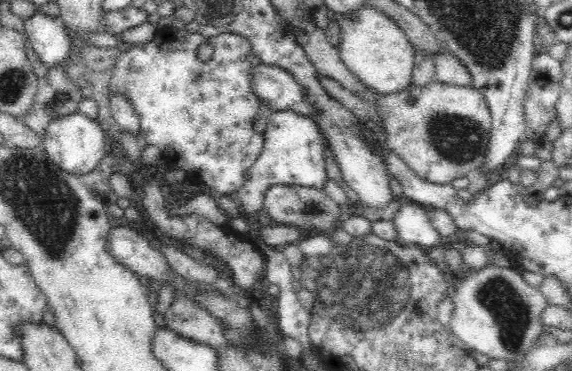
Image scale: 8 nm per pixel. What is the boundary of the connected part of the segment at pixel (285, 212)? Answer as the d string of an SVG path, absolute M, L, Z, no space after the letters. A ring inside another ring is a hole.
M275 185L266 190L263 207L278 225L294 226L299 232L329 236L341 226L341 209L323 189L302 186Z

